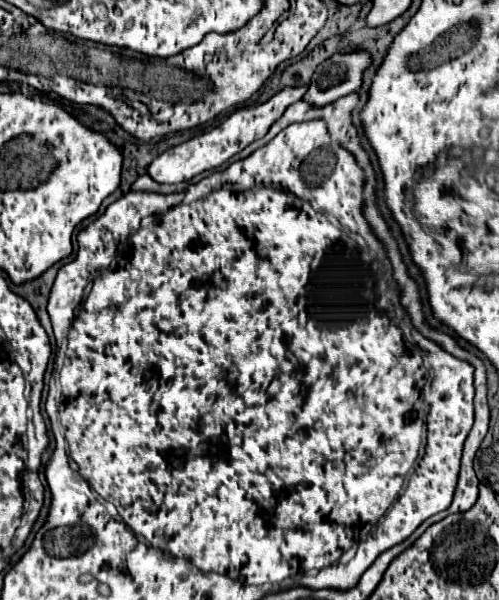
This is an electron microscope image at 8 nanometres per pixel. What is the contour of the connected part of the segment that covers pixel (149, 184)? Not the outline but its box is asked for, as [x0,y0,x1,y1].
[132,175,174,193]

